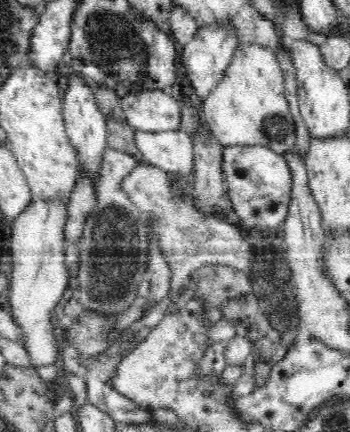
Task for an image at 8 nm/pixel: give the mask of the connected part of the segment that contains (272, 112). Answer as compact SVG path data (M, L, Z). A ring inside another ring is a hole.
M253 40L240 42L222 78L203 101L211 135L223 146L265 144L279 154L293 148L296 130L287 106L284 81L273 49Z

